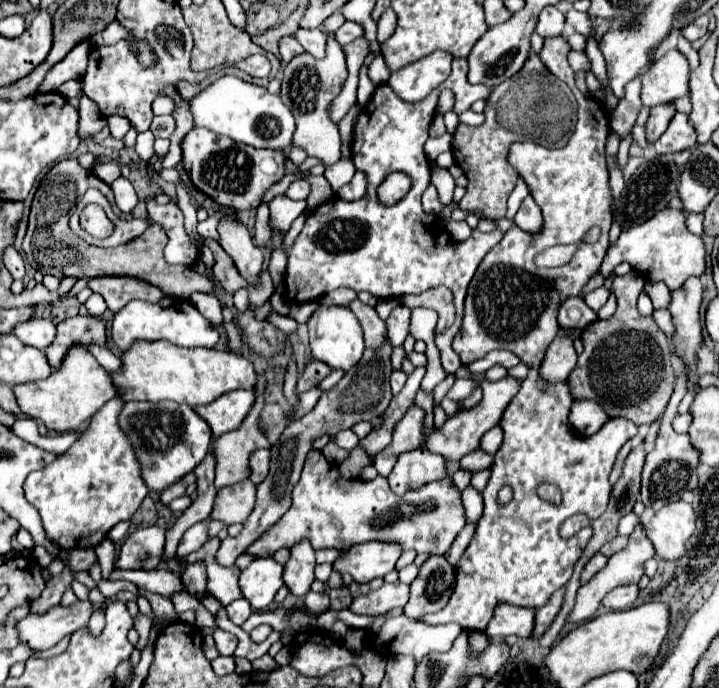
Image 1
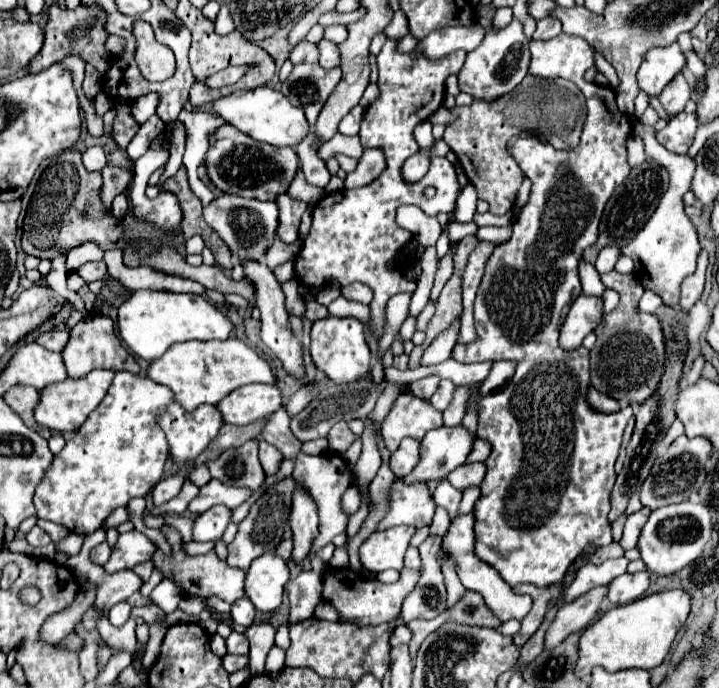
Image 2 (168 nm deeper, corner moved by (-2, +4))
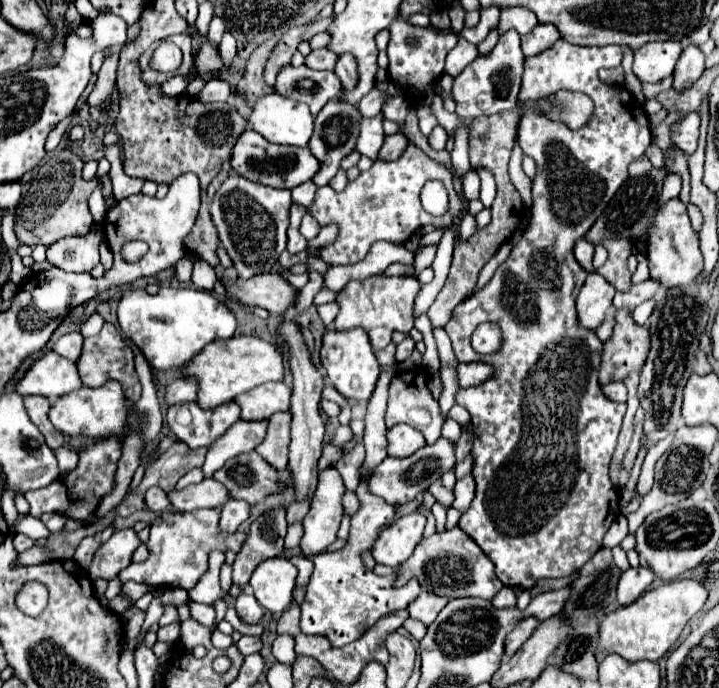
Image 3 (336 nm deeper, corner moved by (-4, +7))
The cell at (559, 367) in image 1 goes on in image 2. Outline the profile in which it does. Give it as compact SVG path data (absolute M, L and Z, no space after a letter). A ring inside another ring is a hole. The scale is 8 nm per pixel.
M581 293L561 327L561 347L573 349L583 343L583 339L601 323L603 317L603 297L591 297Z

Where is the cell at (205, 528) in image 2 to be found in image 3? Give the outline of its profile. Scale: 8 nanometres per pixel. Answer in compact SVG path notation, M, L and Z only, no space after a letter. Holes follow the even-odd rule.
M229 500L221 508L221 518L219 518L219 530L233 534L239 524L243 524L249 518L249 504L243 500Z

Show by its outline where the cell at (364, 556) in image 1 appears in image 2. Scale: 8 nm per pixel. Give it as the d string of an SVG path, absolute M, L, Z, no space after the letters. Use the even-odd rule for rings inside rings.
M399 525L393 529L373 533L359 549L363 567L373 573L385 569L403 569L403 557L409 547L409 541L417 529L409 525Z

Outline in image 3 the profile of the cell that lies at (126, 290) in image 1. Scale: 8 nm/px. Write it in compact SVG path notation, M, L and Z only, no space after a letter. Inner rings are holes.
M99 232L89 234L89 236L63 238L47 248L47 260L65 272L91 272L99 264L99 242L101 240L103 240L103 234L99 234Z

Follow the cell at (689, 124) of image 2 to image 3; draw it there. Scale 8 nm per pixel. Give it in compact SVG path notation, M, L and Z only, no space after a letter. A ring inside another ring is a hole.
M689 112L685 118L677 120L671 126L671 142L683 150L687 156L691 156L697 148L697 138L699 138L699 114Z

